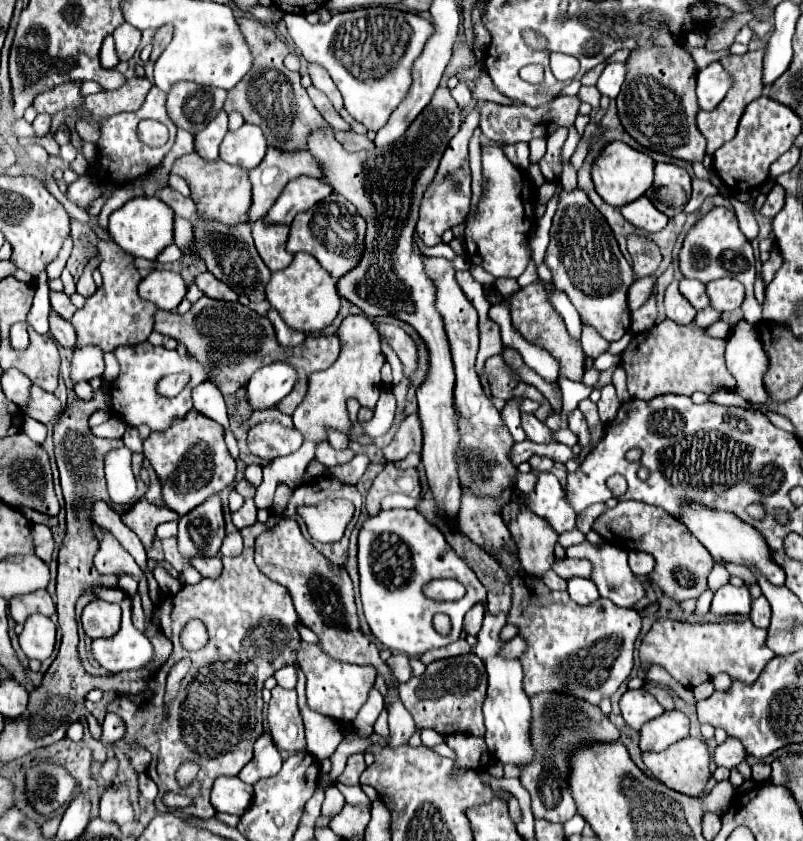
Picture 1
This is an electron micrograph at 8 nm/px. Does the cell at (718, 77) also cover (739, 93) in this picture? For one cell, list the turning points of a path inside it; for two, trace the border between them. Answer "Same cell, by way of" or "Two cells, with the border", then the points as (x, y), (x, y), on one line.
Two cells, with the border (699, 111), (714, 110), (733, 86), (732, 75), (729, 75), (727, 68), (721, 61)

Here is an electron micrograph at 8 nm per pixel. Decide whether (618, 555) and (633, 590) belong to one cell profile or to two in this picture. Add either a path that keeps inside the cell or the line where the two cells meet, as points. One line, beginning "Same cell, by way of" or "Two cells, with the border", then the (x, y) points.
Same cell, by way of (623, 573)

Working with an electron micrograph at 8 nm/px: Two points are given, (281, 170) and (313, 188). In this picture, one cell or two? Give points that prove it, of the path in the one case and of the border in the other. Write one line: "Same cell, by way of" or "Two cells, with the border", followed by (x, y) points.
Two cells, with the border (263, 218), (272, 209), (282, 190), (284, 190), (285, 185), (290, 180), (306, 175), (325, 181)

